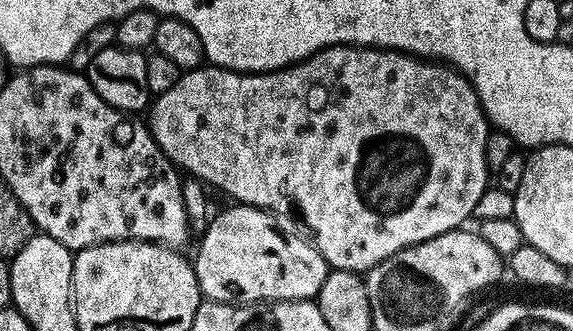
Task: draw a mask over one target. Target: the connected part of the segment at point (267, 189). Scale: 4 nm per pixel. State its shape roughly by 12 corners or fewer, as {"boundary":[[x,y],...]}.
{"boundary":[[337,44],[181,73],[149,132],[365,274],[460,229],[491,125],[447,64]]}

